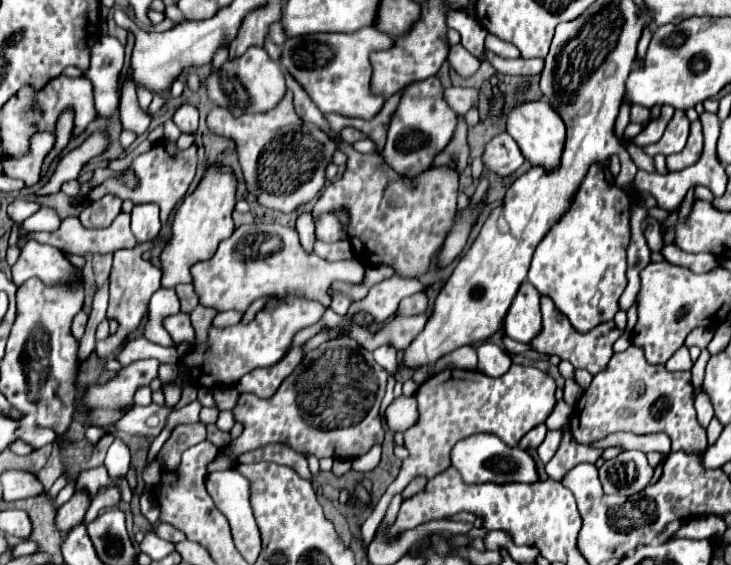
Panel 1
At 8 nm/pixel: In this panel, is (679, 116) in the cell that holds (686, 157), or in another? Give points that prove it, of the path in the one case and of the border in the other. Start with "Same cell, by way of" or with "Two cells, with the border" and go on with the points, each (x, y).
Two cells, with the border (667, 157), (679, 153), (681, 152), (681, 150), (685, 149), (690, 134), (690, 122)

